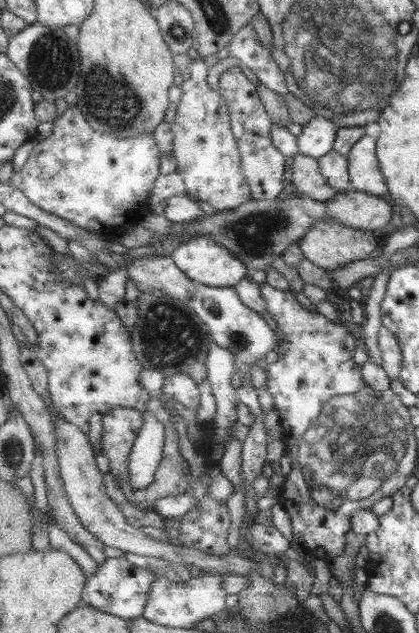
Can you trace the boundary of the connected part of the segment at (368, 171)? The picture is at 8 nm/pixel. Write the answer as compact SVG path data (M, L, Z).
M372 130L358 139L345 154L349 189L386 198L388 189L378 168L375 148L375 133Z

